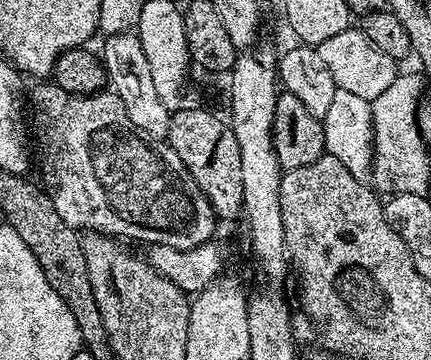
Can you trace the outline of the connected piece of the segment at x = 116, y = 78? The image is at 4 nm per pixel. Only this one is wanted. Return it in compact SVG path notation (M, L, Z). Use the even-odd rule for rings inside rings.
M127 32L122 35L111 35L105 39L106 44L102 49L102 61L108 74L109 83L113 93L122 100L130 122L139 130L152 137L165 137L169 133L172 119L169 111L155 91L154 80L151 79L150 64L141 50L140 39L137 35Z

